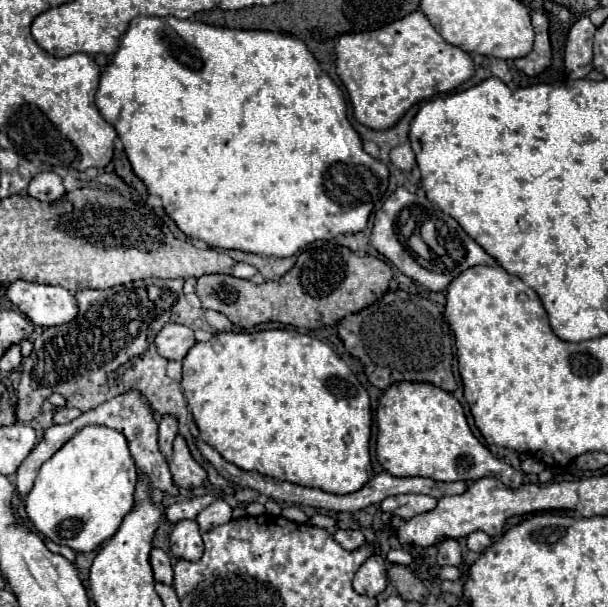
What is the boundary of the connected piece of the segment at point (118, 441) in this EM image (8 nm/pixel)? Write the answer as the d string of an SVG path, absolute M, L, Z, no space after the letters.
M88 425L82 431L78 431L62 449L58 449L40 467L34 487L26 497L26 515L36 533L40 533L44 539L50 539L58 545L66 545L76 553L88 553L106 543L118 531L124 515L134 505L136 479L138 473L130 457L126 437L102 425Z

